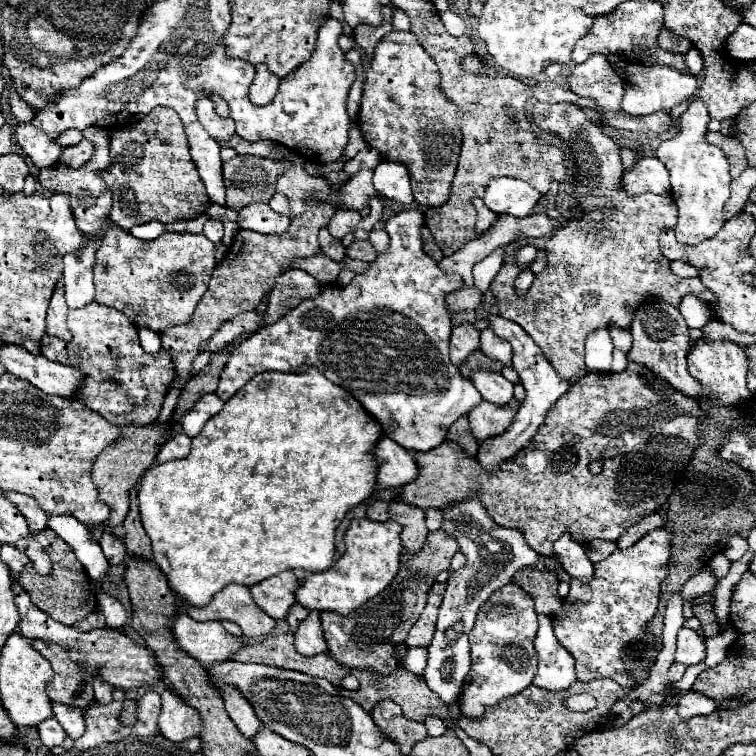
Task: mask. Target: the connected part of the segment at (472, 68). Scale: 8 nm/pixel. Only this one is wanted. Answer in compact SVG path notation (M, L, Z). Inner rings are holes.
M470 54L468 58L464 58L462 66L464 66L464 70L468 70L472 74L482 74L482 70L484 70L484 62L478 54Z

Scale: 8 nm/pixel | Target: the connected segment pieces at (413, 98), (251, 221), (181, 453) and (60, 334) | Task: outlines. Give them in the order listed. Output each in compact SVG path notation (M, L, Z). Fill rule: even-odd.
M392 30L374 48L372 64L366 72L366 82L362 88L362 100L358 110L358 126L368 146L376 148L380 156L388 162L402 162L412 178L414 202L422 208L438 208L448 202L450 184L456 174L458 154L462 144L462 134L458 128L456 106L440 92L440 72L434 60L418 44L412 32Z
M254 202L238 212L238 226L254 232L264 232L264 234L272 234L272 232L280 234L288 230L290 218L284 214L272 212L268 204Z
M176 432L164 446L158 450L156 460L158 462L168 462L168 460L178 460L190 454L190 438L184 432Z
M58 282L56 284L56 290L52 294L52 300L50 300L50 306L48 306L48 328L46 332L50 336L56 336L56 338L62 338L62 340L70 340L72 334L66 326L66 314L68 314L68 306L64 302L64 286Z

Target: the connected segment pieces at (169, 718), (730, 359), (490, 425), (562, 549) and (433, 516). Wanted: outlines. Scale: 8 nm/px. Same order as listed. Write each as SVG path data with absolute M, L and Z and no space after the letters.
M166 688L162 694L162 712L158 718L160 732L172 742L184 742L188 738L200 736L200 714L192 706L184 706L176 692Z
M698 342L688 354L688 372L700 382L712 406L730 406L748 400L746 354L740 344L732 342Z
M482 402L480 406L472 408L468 414L472 436L478 442L484 442L496 434L504 434L508 426L514 422L518 404L506 404L506 406L494 406L488 402Z
M562 534L560 540L554 544L554 552L558 560L562 562L564 570L570 574L570 578L590 582L594 574L594 564L588 560L586 550L582 544L574 542L568 534Z
M428 508L428 510L426 510L426 526L428 526L428 530L430 530L430 532L438 530L438 528L440 528L440 522L442 522L442 518L440 518L438 508Z

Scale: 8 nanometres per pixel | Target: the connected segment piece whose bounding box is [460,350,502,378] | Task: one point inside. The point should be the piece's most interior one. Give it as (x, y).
(477, 361)

